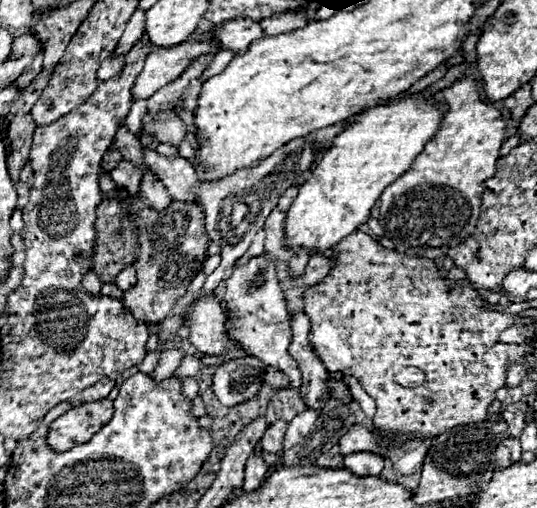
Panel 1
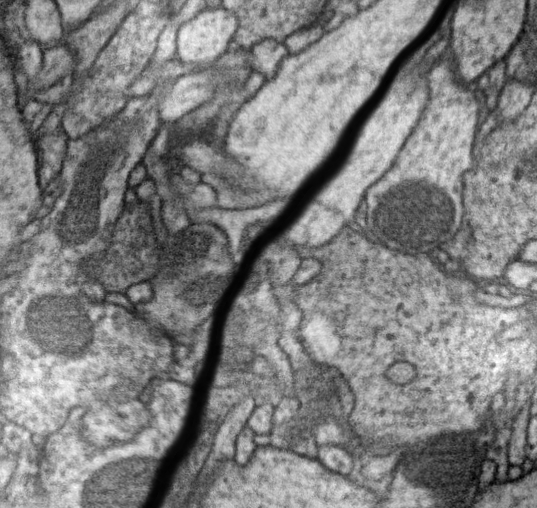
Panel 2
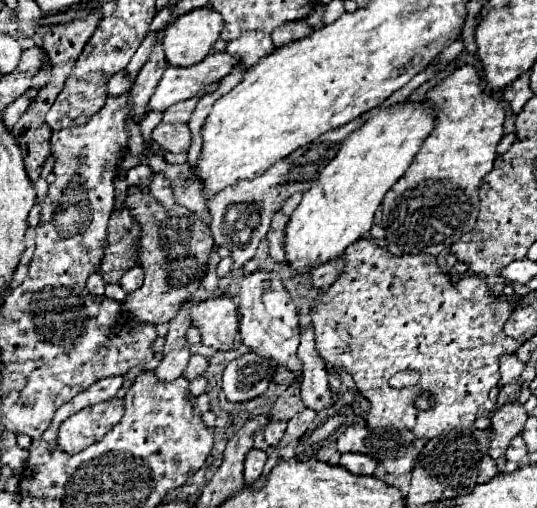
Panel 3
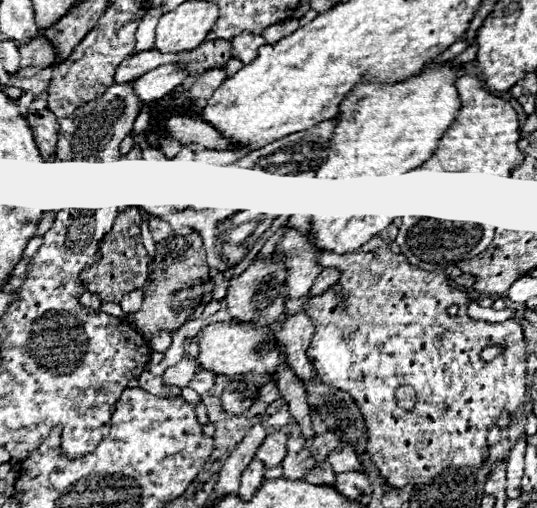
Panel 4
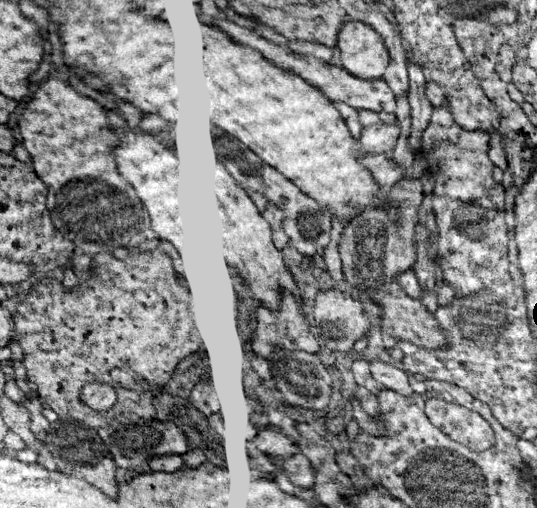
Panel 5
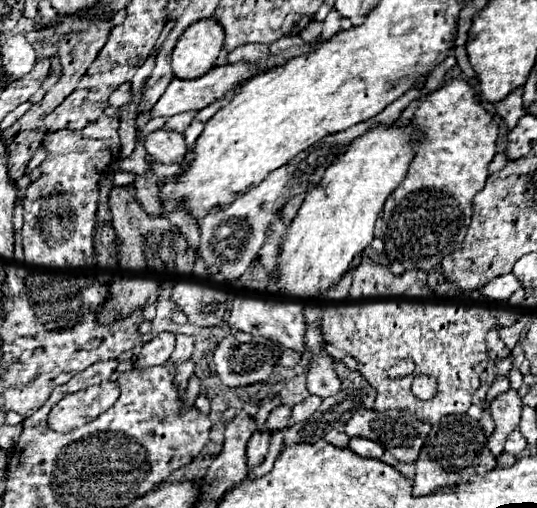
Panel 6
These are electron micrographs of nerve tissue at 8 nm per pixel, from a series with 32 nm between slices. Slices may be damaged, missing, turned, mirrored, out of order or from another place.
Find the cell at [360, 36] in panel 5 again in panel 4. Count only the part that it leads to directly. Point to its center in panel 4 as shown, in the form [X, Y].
[187, 27]

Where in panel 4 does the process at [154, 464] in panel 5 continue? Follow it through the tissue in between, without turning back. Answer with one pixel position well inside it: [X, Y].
[355, 487]

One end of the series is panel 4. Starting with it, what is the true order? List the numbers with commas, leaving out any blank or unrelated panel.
4, 2, 1, 3, 6, 5

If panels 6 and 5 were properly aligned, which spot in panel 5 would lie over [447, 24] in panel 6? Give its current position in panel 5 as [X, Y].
[61, 29]

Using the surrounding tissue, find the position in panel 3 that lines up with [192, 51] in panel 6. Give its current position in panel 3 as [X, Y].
[186, 41]

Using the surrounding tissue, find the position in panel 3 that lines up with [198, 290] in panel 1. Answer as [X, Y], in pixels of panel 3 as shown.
[211, 291]

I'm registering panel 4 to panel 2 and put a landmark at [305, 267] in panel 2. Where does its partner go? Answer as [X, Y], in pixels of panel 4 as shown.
[325, 276]

